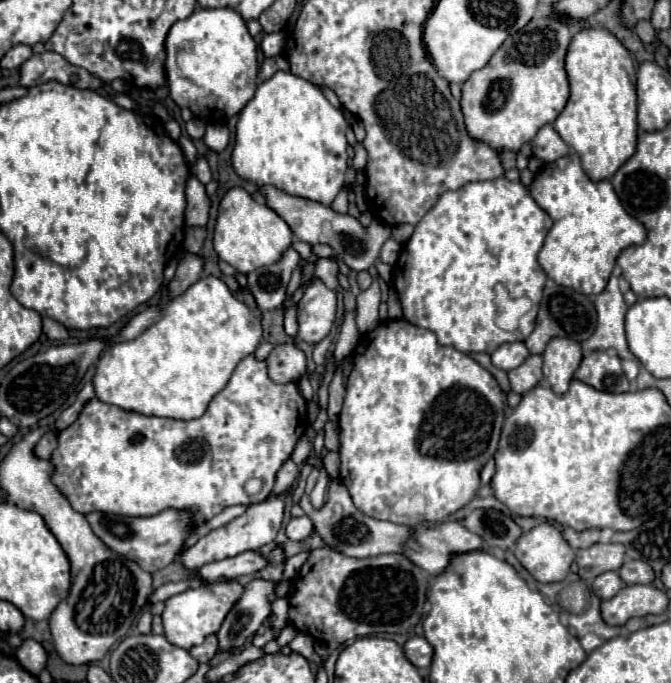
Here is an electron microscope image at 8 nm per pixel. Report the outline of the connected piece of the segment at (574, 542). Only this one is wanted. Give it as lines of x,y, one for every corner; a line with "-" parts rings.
565,528
563,530
563,536
565,540
569,542
571,548
589,548
593,544
599,542
599,530
583,530
583,532
577,532
573,528

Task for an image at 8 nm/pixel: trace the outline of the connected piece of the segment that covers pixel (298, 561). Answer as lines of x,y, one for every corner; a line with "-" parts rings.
301,552
301,554
297,554
297,556
287,558
285,564
283,564
283,580
291,580
291,578
299,572
299,568
301,568
301,564
307,560
307,556
309,556
309,552

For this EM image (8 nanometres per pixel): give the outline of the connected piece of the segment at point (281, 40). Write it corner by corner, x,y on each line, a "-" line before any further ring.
283,32
267,34
261,42
261,50
263,50
265,56
279,56
279,54
283,54
285,44
287,44
287,38
285,38

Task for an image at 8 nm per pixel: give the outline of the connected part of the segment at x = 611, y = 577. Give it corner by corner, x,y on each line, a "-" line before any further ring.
605,572
605,574
597,576
595,582
593,582
593,586
591,586
593,594
599,596
601,600
613,598
621,588
623,588
623,582
621,582
621,578
619,578
617,572

